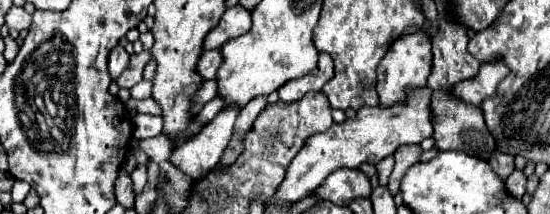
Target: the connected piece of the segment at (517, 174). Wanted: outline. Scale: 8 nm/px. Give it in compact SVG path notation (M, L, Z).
M513 171L511 177L507 177L507 191L515 197L523 197L525 195L525 183L527 177L523 171Z

